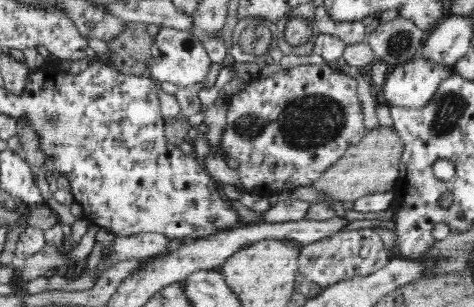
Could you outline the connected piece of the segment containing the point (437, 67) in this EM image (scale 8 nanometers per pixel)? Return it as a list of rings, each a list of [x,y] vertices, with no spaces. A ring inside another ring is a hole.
[[[416,57],[397,65],[385,76],[380,88],[380,102],[390,107],[424,109],[434,97],[434,92],[443,79],[454,73],[453,67],[446,67],[425,57]]]

